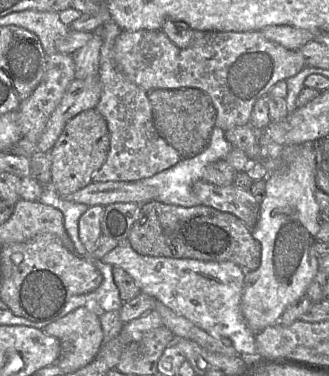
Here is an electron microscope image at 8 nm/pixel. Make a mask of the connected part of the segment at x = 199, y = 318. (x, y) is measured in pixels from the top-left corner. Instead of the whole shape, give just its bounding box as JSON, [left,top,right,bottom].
[100,243,257,359]

